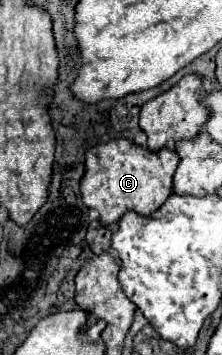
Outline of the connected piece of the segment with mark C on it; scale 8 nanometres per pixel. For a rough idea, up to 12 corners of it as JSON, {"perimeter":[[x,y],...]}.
{"perimeter":[[128,140],[86,152],[82,202],[110,226],[148,216],[178,154]]}

